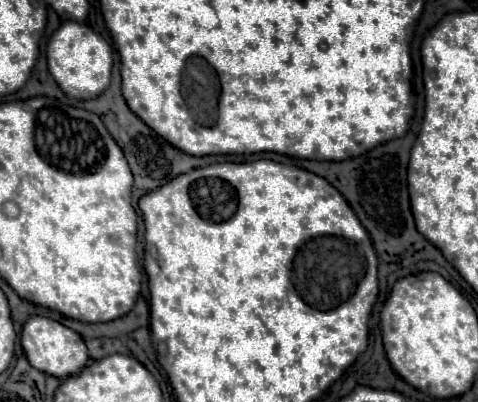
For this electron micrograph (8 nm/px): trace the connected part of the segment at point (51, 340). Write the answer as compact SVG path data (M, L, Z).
M38 315L30 317L22 329L20 341L22 341L24 353L26 353L32 367L36 367L38 371L44 371L48 375L60 377L60 379L80 373L90 359L84 339L76 331L72 331L70 327L58 323L50 317L38 317Z

